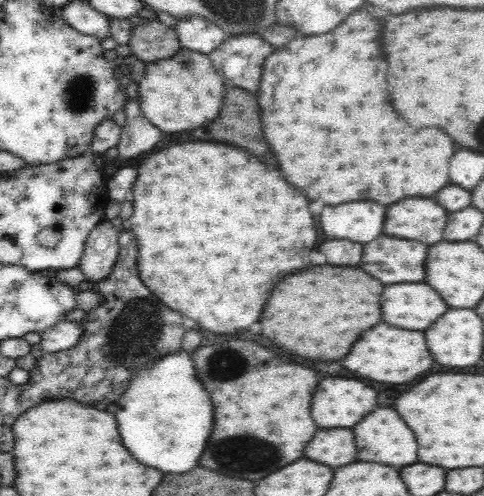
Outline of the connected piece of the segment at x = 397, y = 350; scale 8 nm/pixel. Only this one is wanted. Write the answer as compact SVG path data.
M378 323L372 327L376 331L364 331L360 339L352 345L350 353L342 359L342 365L364 379L380 381L380 383L408 383L420 377L424 371L432 367L430 353L426 349L424 333L422 331L402 331L398 327L390 327L386 323Z

